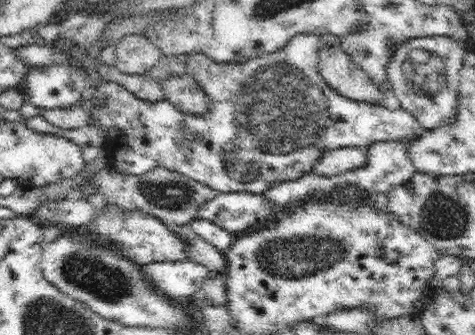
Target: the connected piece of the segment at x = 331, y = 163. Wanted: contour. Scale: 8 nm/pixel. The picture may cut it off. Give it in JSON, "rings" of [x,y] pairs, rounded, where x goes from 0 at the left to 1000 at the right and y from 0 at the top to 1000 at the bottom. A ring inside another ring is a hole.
{"rings":[[[775,436],[722,439],[684,454],[657,516],[684,531],[703,528],[762,499],[773,475]]]}

